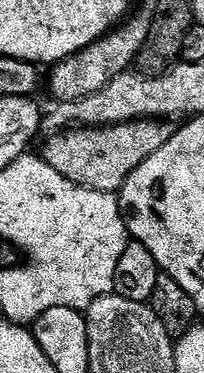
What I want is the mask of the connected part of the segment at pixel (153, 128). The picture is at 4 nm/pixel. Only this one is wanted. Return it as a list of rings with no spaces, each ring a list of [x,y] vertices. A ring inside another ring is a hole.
[[[145,120],[143,122],[123,122],[117,126],[81,126],[61,130],[53,134],[44,146],[42,157],[54,168],[62,172],[66,180],[98,192],[116,194],[123,188],[124,181],[143,162],[150,160],[162,144],[172,139],[174,126],[168,120]]]

